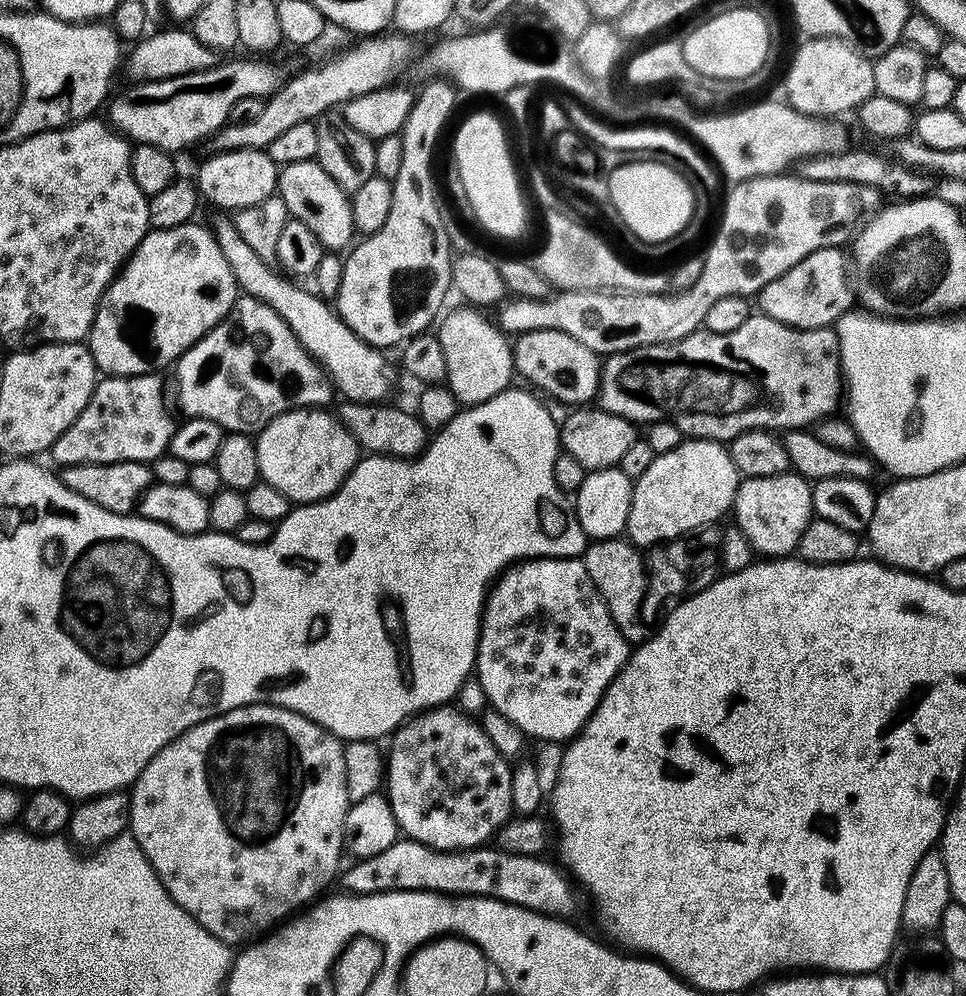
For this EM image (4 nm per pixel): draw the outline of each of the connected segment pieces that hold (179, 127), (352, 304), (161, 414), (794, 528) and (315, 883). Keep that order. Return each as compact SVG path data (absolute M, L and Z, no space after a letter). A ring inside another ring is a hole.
M248 58L252 60L232 60L229 64L224 64L224 62L218 62L212 68L207 68L206 70L202 70L201 72L195 72L194 74L186 74L185 76L175 76L174 78L166 78L165 80L146 80L143 82L133 83L131 86L133 88L128 88L125 92L117 91L115 95L111 97L107 101L106 104L106 112L108 108L108 116L106 115L107 123L111 124L113 128L116 129L117 132L120 133L121 136L127 138L129 141L135 142L136 144L149 144L150 146L158 146L164 152L169 154L177 154L176 152L180 152L183 148L188 148L191 144L196 144L199 140L207 141L209 138L216 135L216 131L218 129L224 127L225 124L229 123L232 111L235 110L236 104L240 104L245 100L245 102L251 102L255 98L266 98L269 97L280 84L280 79L278 80L278 74L275 68L266 63L266 62L258 62L256 58Z
M432 78L426 83L424 88L417 91L416 97L413 99L410 115L403 124L403 130L399 133L402 142L402 164L399 167L396 180L392 181L392 201L390 202L390 214L386 214L386 222L382 222L382 230L378 230L374 234L363 237L364 256L349 251L343 257L344 269L342 270L342 282L338 286L334 297L334 307L336 314L342 318L342 322L346 322L346 326L350 326L350 330L354 330L354 334L358 334L358 338L362 338L370 346L381 350L395 349L397 346L403 345L404 341L414 338L419 332L427 332L437 323L438 317L441 315L440 307L444 304L448 292L452 288L452 262L454 259L454 247L447 240L446 216L440 213L440 204L436 201L436 180L432 177L432 159L436 156L436 143L440 140L442 128L445 126L456 102L457 89L452 82L444 78Z
M147 372L141 376L104 376L92 391L86 410L74 418L62 438L54 442L50 457L69 468L75 464L113 464L138 462L148 464L168 452L177 421L168 413L164 401L163 375Z
M792 470L777 476L741 479L736 491L734 524L746 534L753 553L764 558L788 558L796 552L802 530L814 519L812 491L813 485Z
M248 704L245 708L235 708L220 716L211 716L209 720L195 724L190 730L162 746L162 750L158 750L158 754L154 754L150 762L146 762L142 774L138 774L136 781L130 785L130 834L138 842L142 854L146 854L168 896L174 898L174 902L182 906L186 914L190 914L201 927L223 944L243 945L263 937L269 930L275 929L281 922L311 905L321 895L319 892L332 879L337 879L338 860L344 852L342 822L346 822L349 805L343 761L344 747L332 733L325 732L319 724L307 720L305 716L285 708L276 708L273 704Z

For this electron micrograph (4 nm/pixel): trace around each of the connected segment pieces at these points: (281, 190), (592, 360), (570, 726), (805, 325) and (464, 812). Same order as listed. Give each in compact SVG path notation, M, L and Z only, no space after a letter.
M315 159L306 162L290 162L280 168L280 183L278 185L278 195L282 198L282 202L286 202L286 210L289 217L298 222L302 222L306 226L310 226L310 230L314 230L314 234L320 240L320 244L326 250L340 250L336 248L347 249L354 237L354 229L352 227L352 201L349 193L342 190L342 186L338 186L338 182L334 182L334 178L330 178L330 174L326 174L326 170L322 170L322 166L316 163Z
M534 330L519 333L511 347L515 375L529 380L533 389L541 388L536 390L545 397L553 396L564 404L572 404L568 406L588 406L597 399L602 360L590 346L582 346L578 338L570 338L562 330Z
M542 556L531 560L519 561L500 573L498 579L491 585L488 598L484 601L484 613L480 619L480 637L478 638L478 650L476 651L476 667L474 676L481 682L485 698L491 711L502 714L502 718L510 718L518 730L522 730L525 737L536 740L549 740L552 744L563 745L573 740L586 726L586 722L594 714L594 710L600 705L601 698L614 678L626 666L630 655L630 645L626 638L614 626L614 618L610 618L610 610L606 610L606 602L602 594L590 582L590 574L586 574L586 566L583 559L565 558L562 556Z
M820 248L807 255L802 262L792 266L757 293L759 311L776 321L802 330L835 325L836 320L851 311L856 302L848 271L848 258L843 252L840 248Z
M456 706L429 708L427 712L421 712L420 715L413 716L410 720L405 720L392 733L390 743L392 743L392 749L386 752L386 795L390 806L394 810L396 824L407 839L422 842L434 850L463 852L465 848L478 848L487 845L495 837L496 833L499 832L502 825L513 815L514 811L511 802L512 768L509 761L496 749L494 742L490 742L490 738L484 733L483 727L471 715L465 715L460 708Z

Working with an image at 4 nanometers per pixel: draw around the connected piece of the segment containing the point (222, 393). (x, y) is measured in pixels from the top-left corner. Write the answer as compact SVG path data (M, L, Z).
M241 295L234 307L224 315L223 320L219 324L214 325L197 344L190 346L180 355L180 359L174 365L174 371L176 371L176 400L180 403L181 410L185 412L183 415L188 418L194 416L206 418L210 422L219 424L221 428L227 430L229 433L259 433L260 429L268 425L271 420L278 418L278 414L289 412L295 408L324 408L331 402L332 396L334 397L332 380L328 377L327 372L321 368L318 361L309 352L304 351L304 347L298 342L294 330L290 330L290 326L286 326L284 319L270 306L266 306L266 302L256 300L252 296Z

